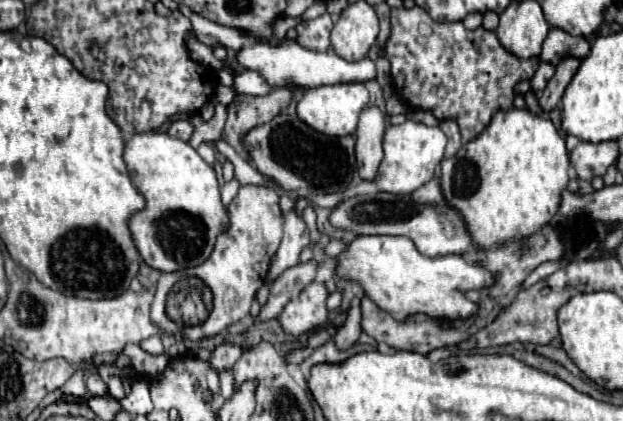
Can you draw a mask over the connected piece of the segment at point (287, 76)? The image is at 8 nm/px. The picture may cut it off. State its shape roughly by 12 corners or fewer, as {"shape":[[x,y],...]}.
{"shape":[[295,39],[241,47],[237,63],[271,87],[319,87],[377,77]]}

